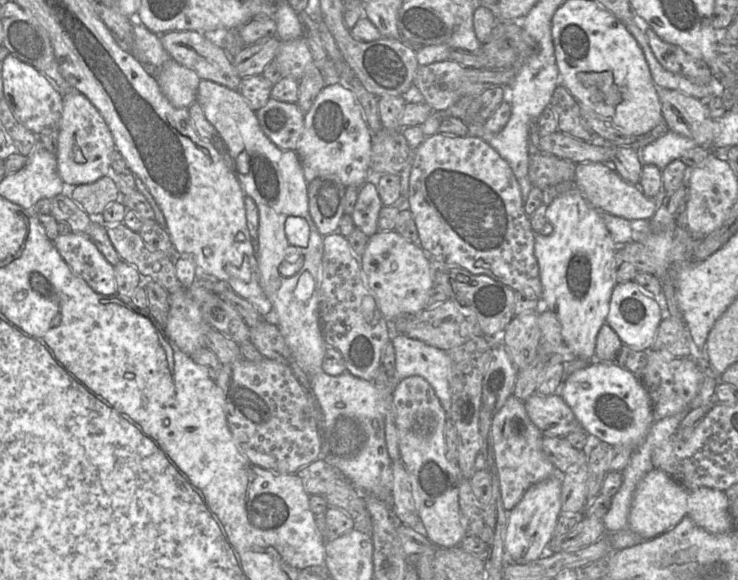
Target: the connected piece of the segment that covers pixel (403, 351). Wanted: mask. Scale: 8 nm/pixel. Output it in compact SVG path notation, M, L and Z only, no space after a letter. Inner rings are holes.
M393 334L391 341L395 351L395 371L393 375L390 376L392 386L395 387L401 380L410 376L423 377L431 385L436 396L438 397L446 413L446 420L447 420L447 415L450 418L451 394L450 394L450 387L449 387L449 374L451 371L451 359L447 351L428 345L423 341L409 338L404 334Z

